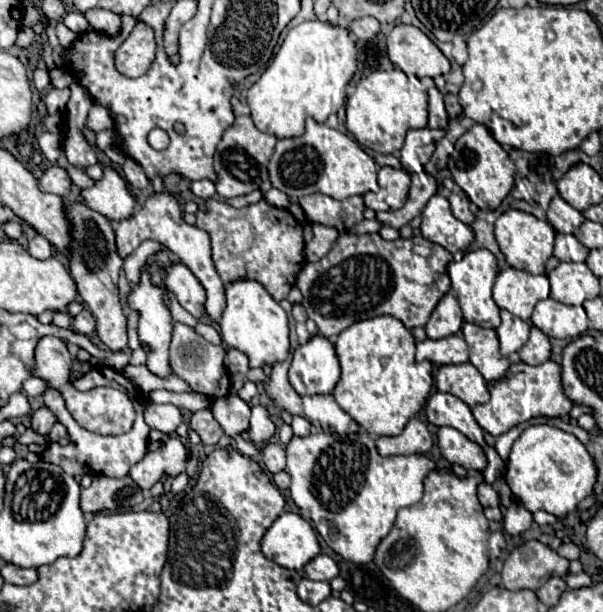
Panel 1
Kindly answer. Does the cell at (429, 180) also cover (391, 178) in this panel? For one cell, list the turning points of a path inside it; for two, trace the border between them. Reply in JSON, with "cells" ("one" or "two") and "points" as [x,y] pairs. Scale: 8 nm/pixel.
{"cells":"two","points":[[377,212],[390,213],[403,207],[403,205],[407,202],[408,199],[411,184],[410,175]]}

